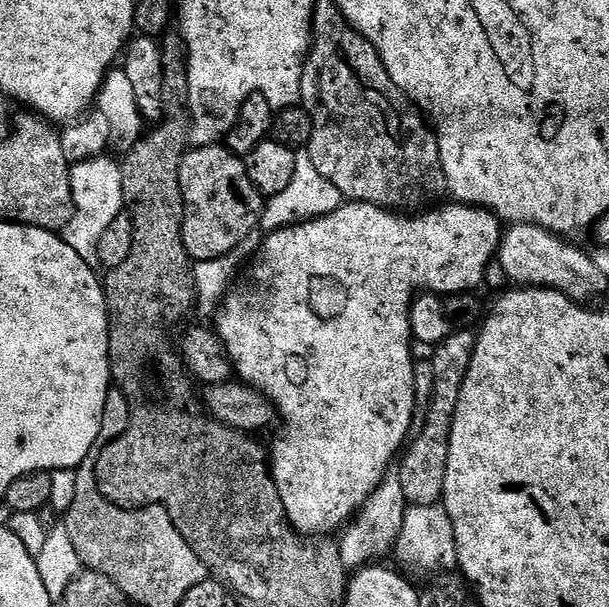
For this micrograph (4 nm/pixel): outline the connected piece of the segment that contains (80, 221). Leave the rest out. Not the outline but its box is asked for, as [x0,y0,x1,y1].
[61,157,124,262]

